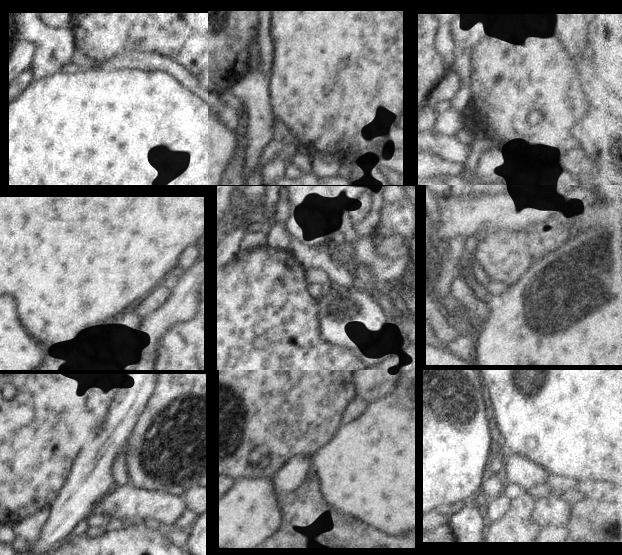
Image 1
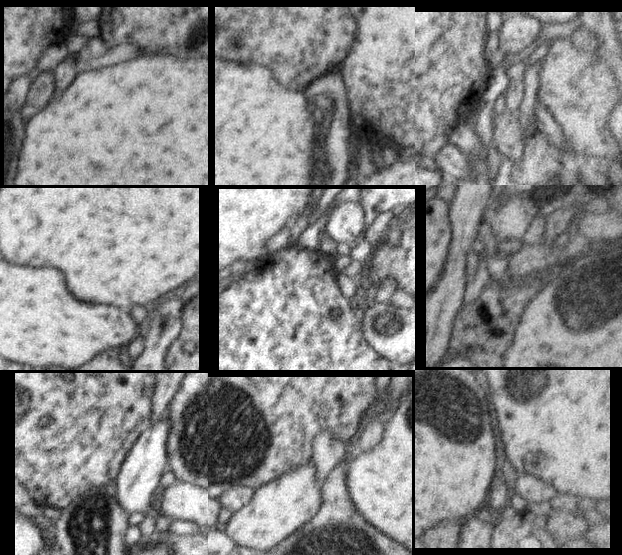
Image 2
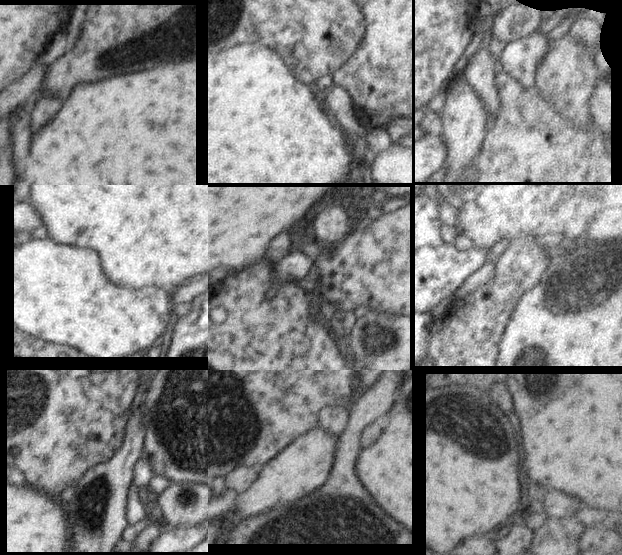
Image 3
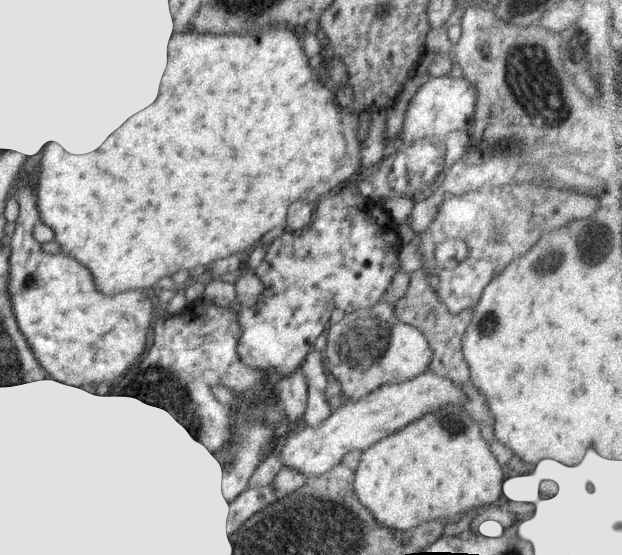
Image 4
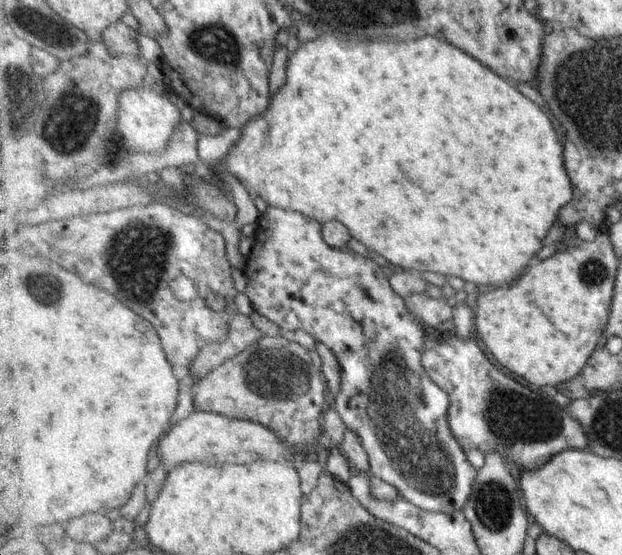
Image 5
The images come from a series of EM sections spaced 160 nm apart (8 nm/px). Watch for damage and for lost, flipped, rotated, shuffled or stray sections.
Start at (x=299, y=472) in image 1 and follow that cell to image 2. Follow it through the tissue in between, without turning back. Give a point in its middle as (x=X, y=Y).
(x=327, y=452)

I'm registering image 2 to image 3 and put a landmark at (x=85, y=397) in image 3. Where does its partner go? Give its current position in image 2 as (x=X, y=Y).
(x=93, y=404)

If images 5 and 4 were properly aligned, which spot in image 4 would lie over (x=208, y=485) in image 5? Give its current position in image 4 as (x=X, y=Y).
(x=444, y=455)

